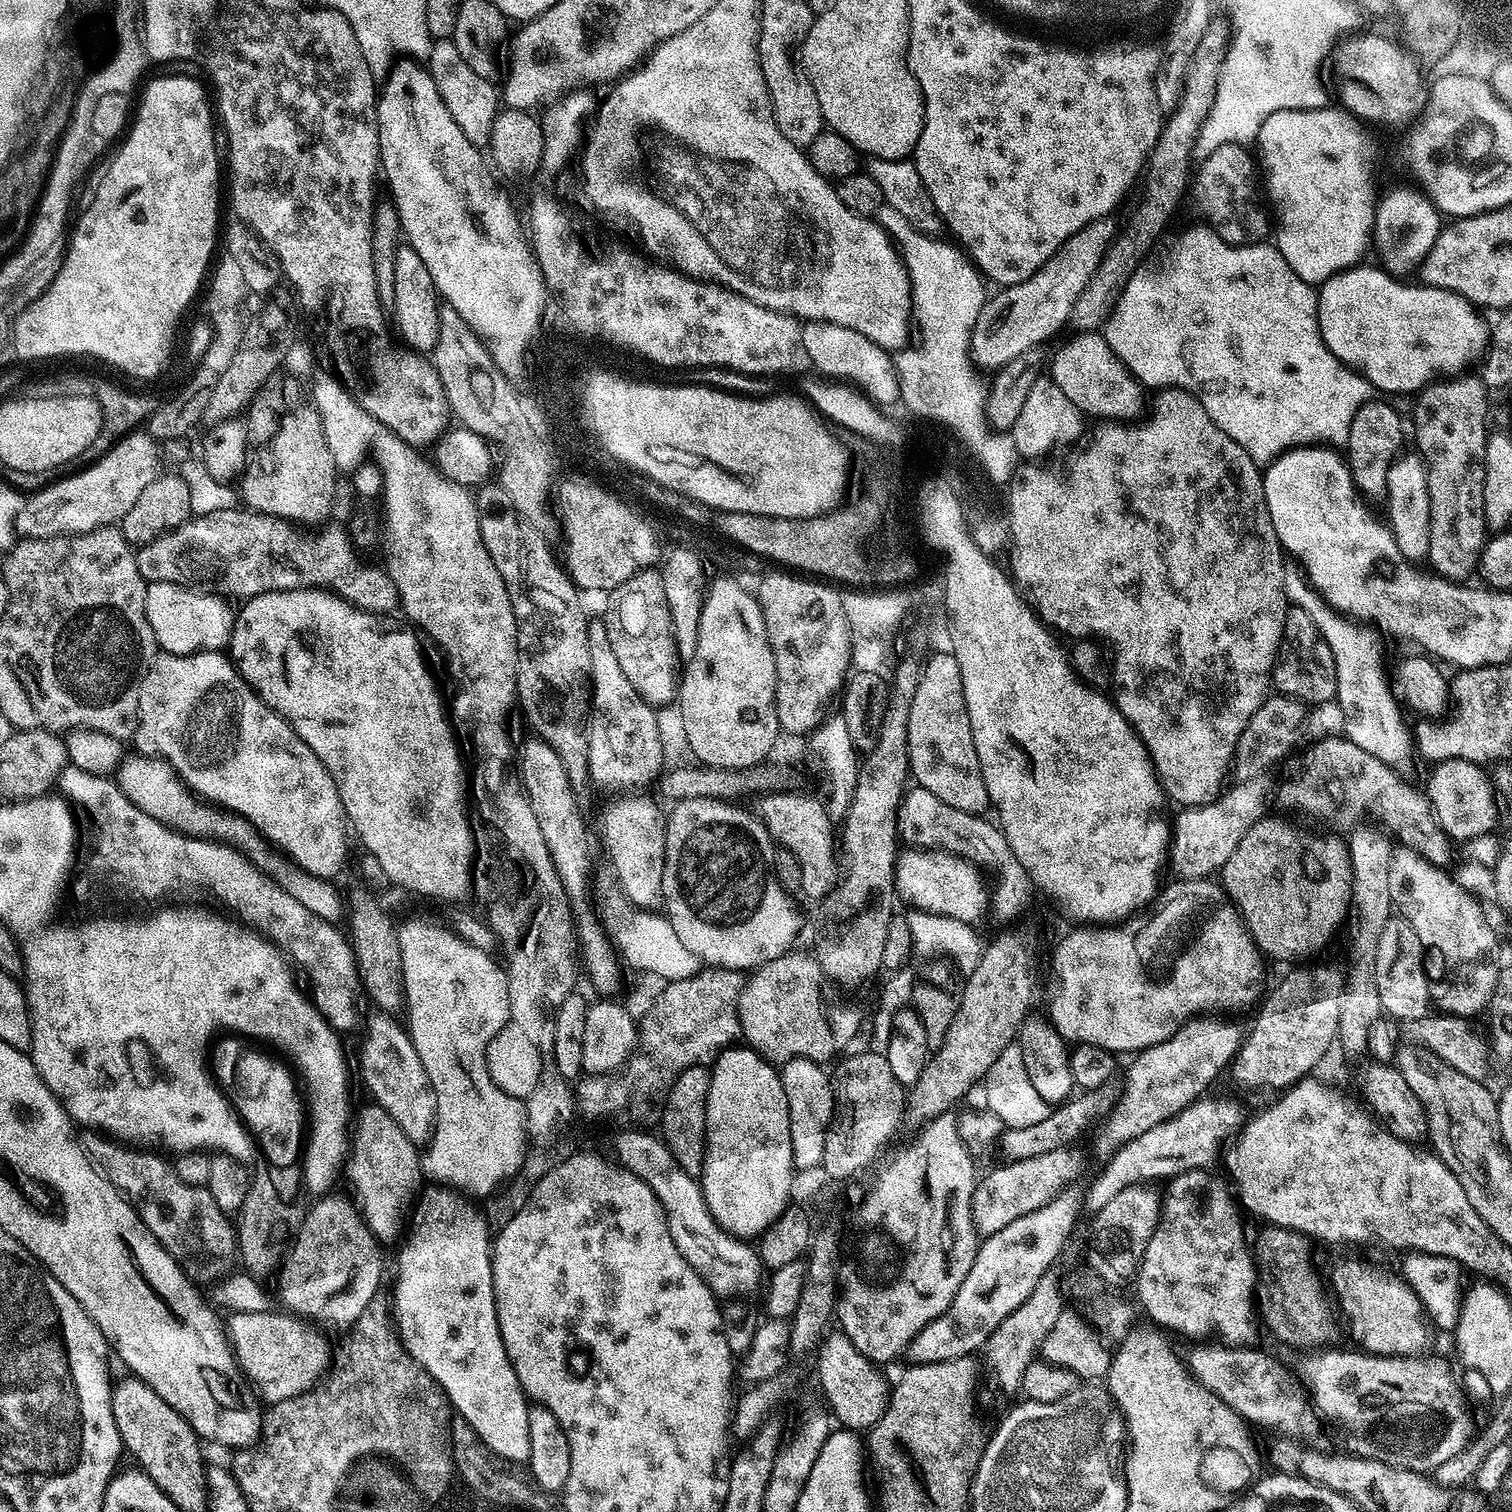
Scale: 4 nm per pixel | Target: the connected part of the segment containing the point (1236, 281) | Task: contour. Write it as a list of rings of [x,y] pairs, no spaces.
[[[1215,227],[1188,228],[1176,240],[1176,249],[1168,260],[1168,265],[1161,272],[1144,272],[1138,270],[1126,282],[1126,286],[1120,292],[1116,300],[1114,310],[1108,315],[1108,321],[1104,323],[1102,334],[1110,346],[1110,350],[1136,375],[1137,380],[1148,390],[1163,390],[1165,388],[1181,388],[1191,396],[1196,396],[1198,402],[1210,414],[1210,418],[1242,450],[1250,454],[1250,458],[1258,466],[1267,466],[1282,452],[1290,448],[1303,448],[1305,446],[1344,446],[1348,443],[1350,434],[1350,422],[1354,414],[1367,400],[1373,399],[1374,389],[1365,376],[1361,376],[1355,368],[1348,367],[1343,361],[1330,354],[1326,342],[1320,336],[1320,327],[1316,317],[1317,289],[1307,284],[1282,258],[1282,254],[1276,248],[1275,243],[1261,242],[1259,244],[1246,244],[1233,247],[1232,253],[1224,260],[1224,268],[1220,265],[1220,243],[1222,237]]]

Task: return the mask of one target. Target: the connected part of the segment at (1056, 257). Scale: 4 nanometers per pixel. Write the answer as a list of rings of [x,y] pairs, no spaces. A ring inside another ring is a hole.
[[[1107,215],[1082,226],[1082,230],[1072,235],[1033,276],[1017,284],[1001,287],[996,297],[993,295],[986,300],[981,313],[977,316],[970,341],[971,357],[977,365],[986,366],[989,370],[1001,368],[1003,364],[1010,362],[1010,358],[1022,354],[1022,350],[1043,345],[1045,343],[1043,340],[1054,335],[1060,327],[1063,329],[1067,325],[1070,310],[1074,302],[1078,302],[1078,294],[1082,294],[1082,286],[1086,286],[1086,282],[1090,282],[1090,277],[1094,275],[1094,270],[1098,270],[1108,243],[1118,231],[1118,224],[1112,219],[1111,215]]]

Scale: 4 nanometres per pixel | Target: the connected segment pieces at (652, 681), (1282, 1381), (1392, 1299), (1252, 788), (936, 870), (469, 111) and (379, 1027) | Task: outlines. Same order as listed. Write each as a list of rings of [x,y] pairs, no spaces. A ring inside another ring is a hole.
[[[655,567],[645,568],[642,572],[635,572],[626,582],[622,582],[611,592],[607,593],[608,609],[602,613],[605,628],[608,631],[610,646],[618,660],[622,672],[630,680],[642,700],[651,706],[668,704],[678,696],[678,653],[674,634],[672,633],[672,619],[668,603],[664,597],[664,587],[660,581],[660,573]]]
[[[1204,1342],[1193,1348],[1196,1349],[1186,1356],[1186,1363],[1196,1381],[1221,1396],[1249,1425],[1277,1428],[1292,1442],[1306,1442],[1302,1440],[1312,1440],[1319,1434],[1321,1421],[1303,1383],[1282,1361],[1259,1352],[1256,1346]]]
[[[1344,1262],[1332,1272],[1330,1286],[1343,1317],[1344,1314],[1346,1316],[1350,1332],[1359,1343],[1357,1345],[1373,1355],[1407,1355],[1411,1351],[1408,1343],[1416,1344],[1422,1336],[1422,1314],[1420,1312],[1422,1305],[1420,1300],[1408,1285],[1401,1281],[1398,1282],[1380,1276],[1358,1262]]]
[[[1258,774],[1249,777],[1250,780],[1246,782],[1238,782],[1234,785],[1231,783],[1212,802],[1200,805],[1197,808],[1184,808],[1179,811],[1181,813],[1172,822],[1168,855],[1169,865],[1172,864],[1176,872],[1175,875],[1183,878],[1209,877],[1224,866],[1226,858],[1235,850],[1237,842],[1245,836],[1246,830],[1265,815],[1264,806],[1270,792],[1267,780],[1262,777],[1263,775]]]
[[[935,850],[901,851],[894,863],[896,892],[913,909],[952,919],[974,922],[986,898],[982,896],[975,865],[968,864],[949,852]]]
[[[440,38],[433,43],[426,67],[432,76],[432,81],[436,84],[446,110],[450,110],[450,118],[458,122],[458,130],[466,134],[470,143],[477,146],[487,145],[492,134],[492,122],[498,111],[497,85],[493,81],[481,78],[479,74],[474,74],[474,70],[466,66],[462,54],[458,54],[458,46],[454,46],[450,38]]]
[[[376,1024],[368,1032],[364,1040],[364,1049],[360,1052],[360,1076],[366,1087],[372,1091],[371,1099],[384,1108],[394,1118],[394,1122],[410,1138],[410,1142],[417,1146],[427,1145],[432,1138],[432,1129],[436,1126],[436,1099],[434,1090],[426,1078],[426,1070],[422,1070],[422,1058],[412,1045],[412,1039],[403,1027],[395,1028],[392,1024]]]

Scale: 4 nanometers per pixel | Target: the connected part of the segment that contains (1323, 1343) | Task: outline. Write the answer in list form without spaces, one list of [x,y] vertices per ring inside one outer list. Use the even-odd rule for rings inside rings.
[[[1264,1226],[1256,1240],[1254,1236],[1254,1304],[1263,1327],[1265,1324],[1272,1331],[1274,1339],[1292,1348],[1324,1350],[1337,1343],[1335,1340],[1340,1328],[1336,1325],[1338,1312],[1330,1299],[1329,1289],[1325,1281],[1324,1284],[1320,1281],[1312,1265],[1312,1247],[1313,1241],[1303,1232]]]

